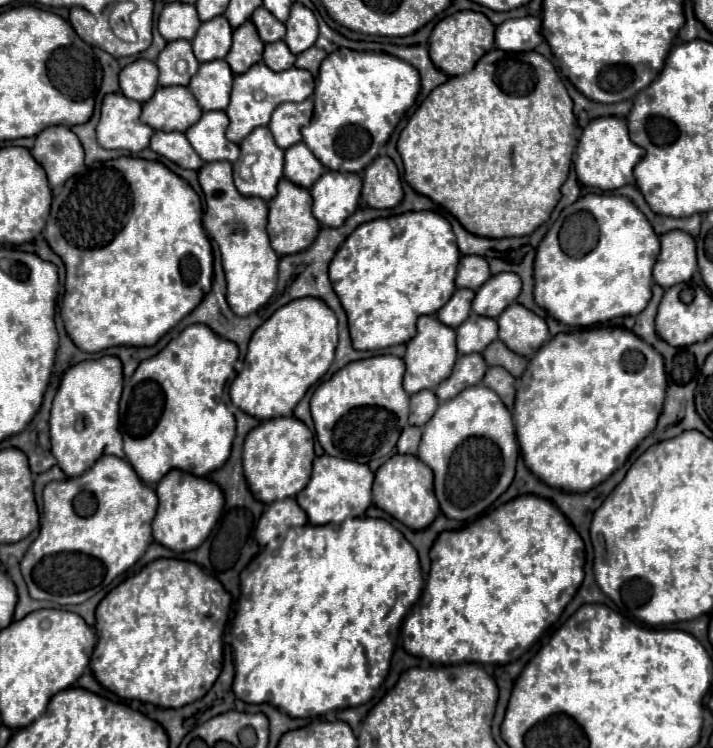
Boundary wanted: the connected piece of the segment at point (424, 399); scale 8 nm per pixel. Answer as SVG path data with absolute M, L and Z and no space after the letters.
M425 390L425 392L417 392L411 396L411 414L409 414L409 424L413 426L425 426L429 422L429 418L433 416L433 412L437 410L439 402L437 396L433 394L433 390Z

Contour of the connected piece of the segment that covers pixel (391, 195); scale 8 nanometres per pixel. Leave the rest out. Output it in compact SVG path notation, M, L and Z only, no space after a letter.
M377 156L377 160L365 168L361 198L371 208L393 208L403 200L399 170L389 156Z

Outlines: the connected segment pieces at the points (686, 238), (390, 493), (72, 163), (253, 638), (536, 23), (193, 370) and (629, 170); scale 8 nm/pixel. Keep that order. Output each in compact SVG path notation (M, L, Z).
M671 230L661 236L661 252L653 266L653 278L661 288L691 280L697 270L695 240L683 230Z
M395 454L391 456L377 472L373 484L373 502L391 514L395 520L405 524L411 530L427 528L435 516L439 514L439 504L433 492L433 472L431 468L417 460L417 456L409 454Z
M49 126L35 138L33 158L47 172L49 184L59 188L83 168L83 148L67 126Z
M359 516L359 518L349 518L341 522L337 528L335 524L325 524L325 526L305 524L301 528L291 528L287 536L277 540L277 546L273 546L271 550L267 546L259 556L251 560L249 568L241 572L241 594L238 599L237 614L233 620L233 628L231 628L233 632L231 646L235 650L235 682L233 682L235 696L251 704L261 704L261 702L275 704L279 710L285 710L293 718L313 718L329 710L365 704L367 700L373 698L373 694L377 692L377 688L383 684L387 676L391 656L393 656L393 644L399 636L401 622L407 616L409 608L421 596L423 587L424 574L419 566L417 550L387 520Z
M537 16L511 18L495 30L495 44L505 52L527 52L541 44L541 40L541 20Z
M191 324L157 356L141 362L129 382L125 382L119 430L123 434L125 456L145 484L157 484L171 468L181 468L193 476L207 476L225 464L235 436L235 416L223 392L233 376L237 356L239 350L231 340L217 336L205 324Z
M601 116L591 120L583 128L577 152L575 152L575 172L581 184L601 188L601 190L617 190L625 184L633 184L633 168L643 158L645 150L631 142L627 132L627 122L619 116Z

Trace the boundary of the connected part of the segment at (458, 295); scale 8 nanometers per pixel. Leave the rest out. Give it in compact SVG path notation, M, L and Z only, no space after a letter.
M457 288L453 292L453 296L449 298L449 302L437 312L437 318L443 324L447 324L447 326L457 328L461 322L467 320L469 312L471 312L473 296L475 296L473 290L469 290L469 288Z

